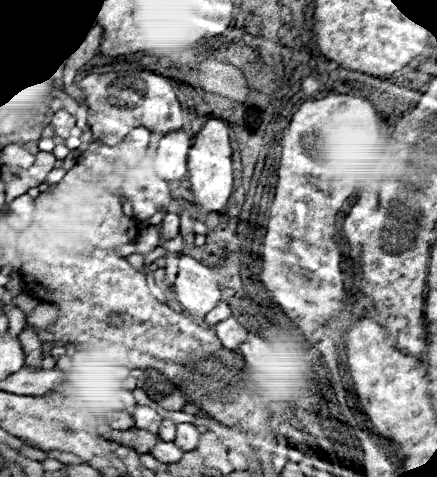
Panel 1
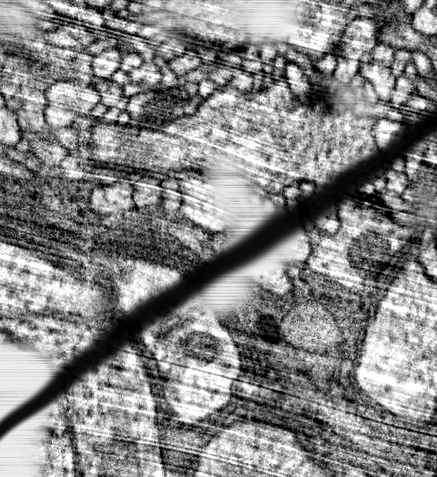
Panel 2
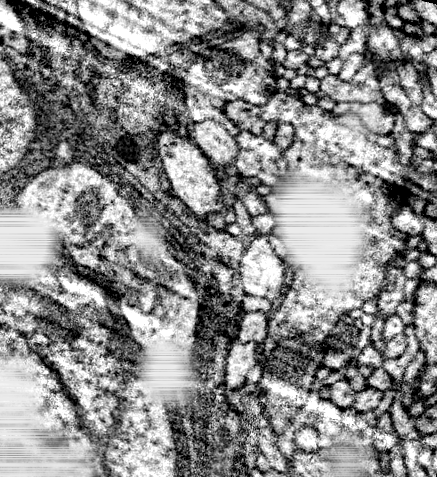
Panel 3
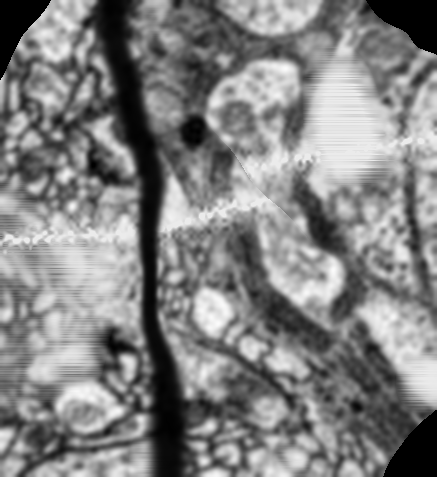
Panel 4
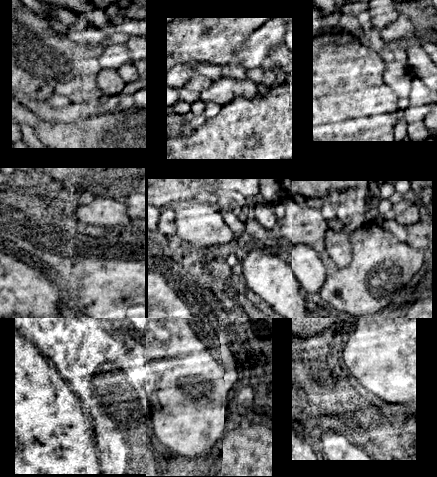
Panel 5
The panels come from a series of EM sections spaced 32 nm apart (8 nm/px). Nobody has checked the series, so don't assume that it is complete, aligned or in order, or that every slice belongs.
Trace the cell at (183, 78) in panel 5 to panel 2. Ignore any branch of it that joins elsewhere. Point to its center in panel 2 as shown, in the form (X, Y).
(174, 46)

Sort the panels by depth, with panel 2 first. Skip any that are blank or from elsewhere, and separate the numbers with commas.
2, 4, 3, 1, 5

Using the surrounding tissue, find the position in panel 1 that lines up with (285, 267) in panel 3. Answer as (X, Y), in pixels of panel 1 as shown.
(174, 297)

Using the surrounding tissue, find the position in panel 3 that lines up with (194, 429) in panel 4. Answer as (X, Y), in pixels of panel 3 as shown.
(340, 356)

